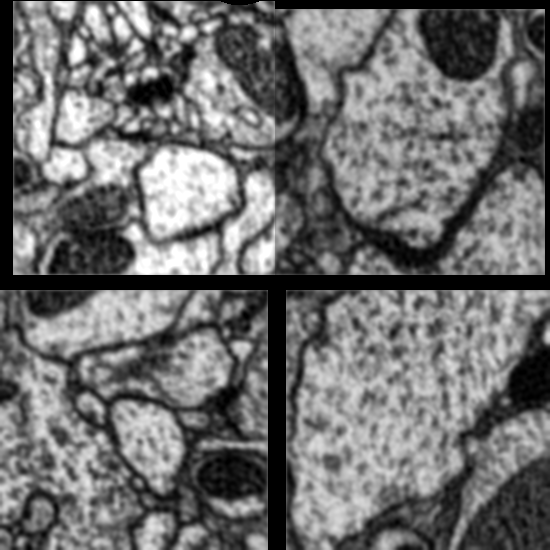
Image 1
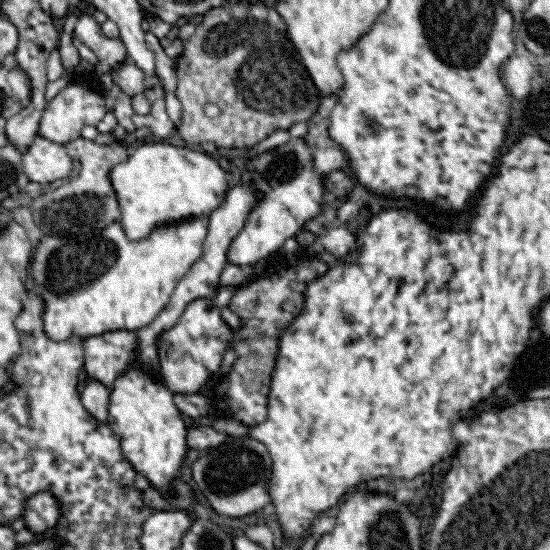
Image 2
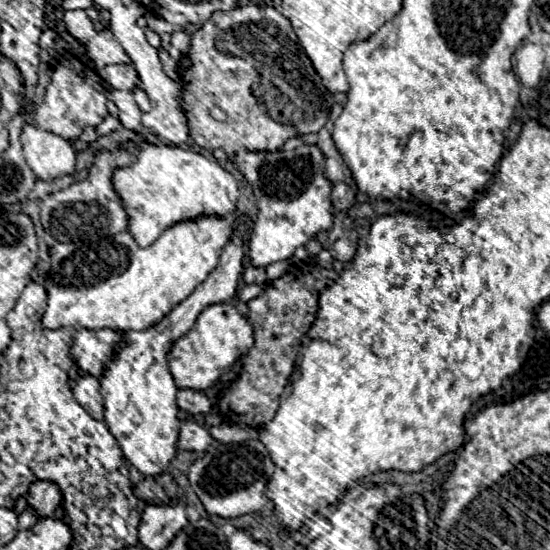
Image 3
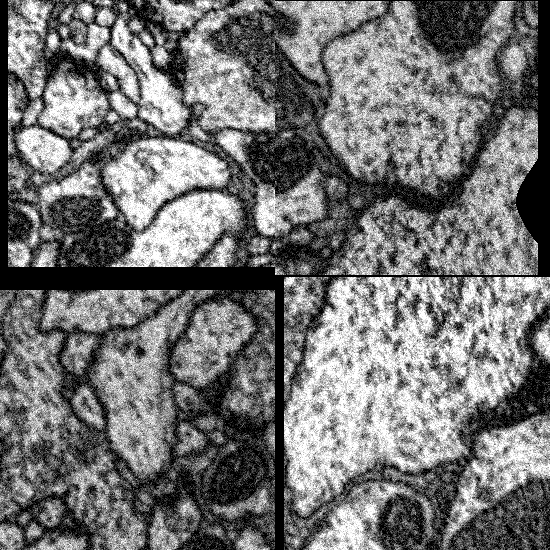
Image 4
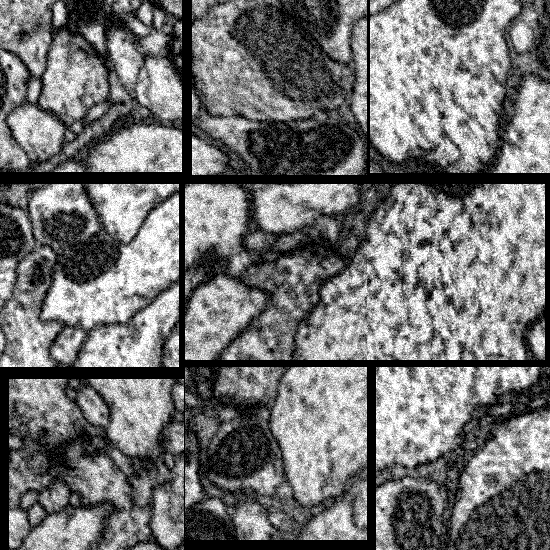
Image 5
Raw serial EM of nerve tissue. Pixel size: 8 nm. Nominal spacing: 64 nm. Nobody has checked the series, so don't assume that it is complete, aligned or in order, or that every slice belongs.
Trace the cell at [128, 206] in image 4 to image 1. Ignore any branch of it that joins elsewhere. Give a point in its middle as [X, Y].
[181, 186]

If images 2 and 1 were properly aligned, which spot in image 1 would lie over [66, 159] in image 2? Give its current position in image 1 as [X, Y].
[81, 157]

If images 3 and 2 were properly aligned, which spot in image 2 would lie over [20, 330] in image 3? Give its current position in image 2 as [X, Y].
[29, 334]

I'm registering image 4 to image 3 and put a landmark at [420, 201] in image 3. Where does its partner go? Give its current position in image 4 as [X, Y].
[404, 194]

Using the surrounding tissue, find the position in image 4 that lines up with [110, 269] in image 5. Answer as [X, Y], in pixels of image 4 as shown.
[124, 254]

